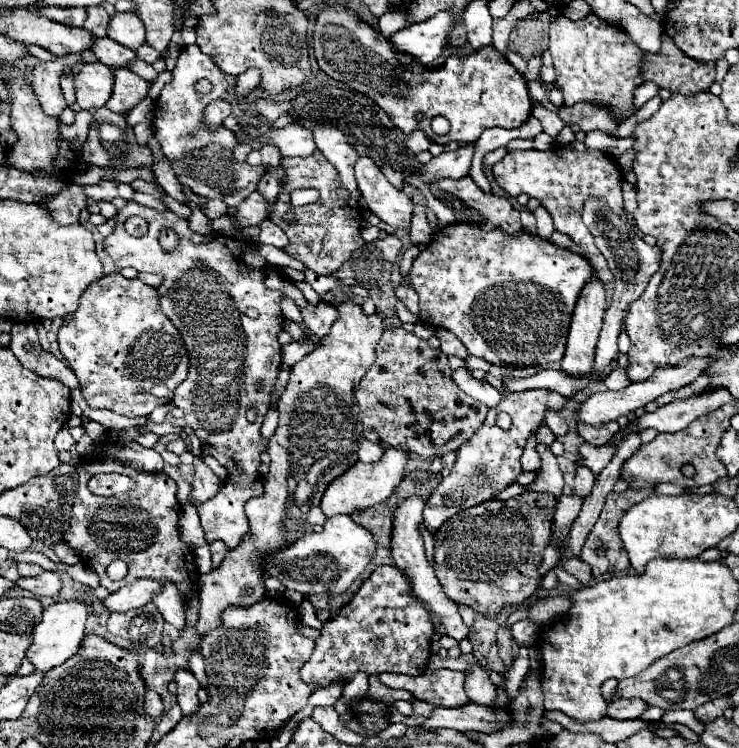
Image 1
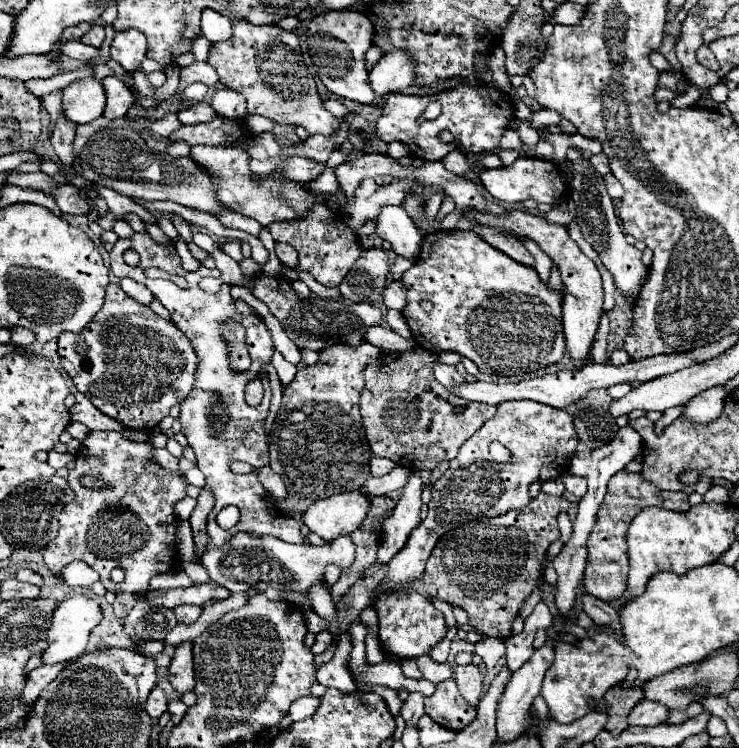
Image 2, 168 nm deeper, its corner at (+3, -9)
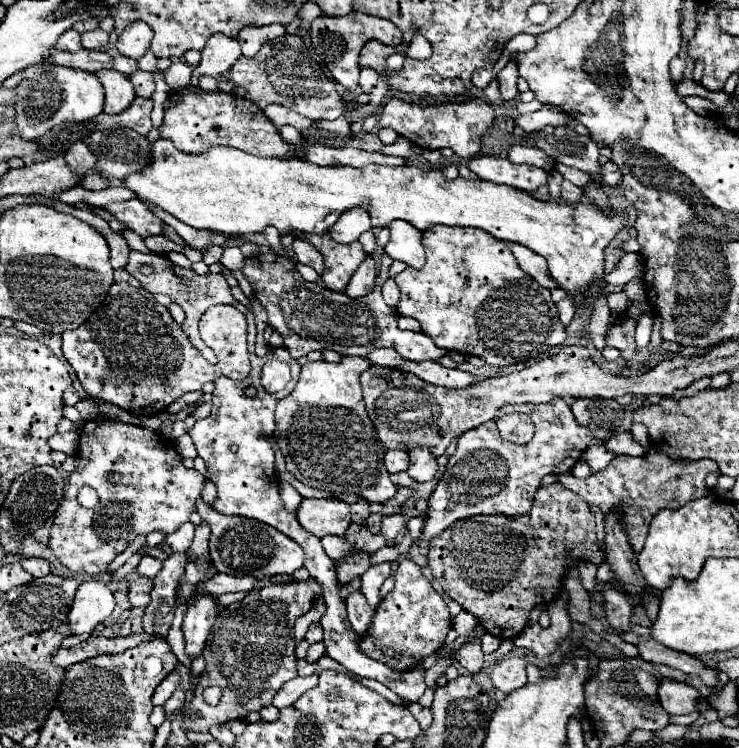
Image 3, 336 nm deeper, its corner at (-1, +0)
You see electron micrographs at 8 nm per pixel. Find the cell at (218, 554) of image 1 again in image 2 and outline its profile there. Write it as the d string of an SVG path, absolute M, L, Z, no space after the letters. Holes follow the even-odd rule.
M182 563L182 569L186 571L186 575L194 581L194 583L210 583L210 575L206 571L206 567L202 567L202 563Z

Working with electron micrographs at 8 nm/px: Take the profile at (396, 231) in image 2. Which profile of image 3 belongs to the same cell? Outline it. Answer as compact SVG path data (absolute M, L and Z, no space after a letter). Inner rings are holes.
M394 220L390 224L390 240L384 246L386 254L394 260L400 260L408 264L410 268L422 268L424 266L424 246L420 242L422 232L410 226L404 220Z

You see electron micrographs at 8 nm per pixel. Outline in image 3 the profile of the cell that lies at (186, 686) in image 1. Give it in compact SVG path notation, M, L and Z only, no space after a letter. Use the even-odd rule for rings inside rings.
M196 594L194 602L188 606L184 614L184 640L186 640L186 652L190 658L202 654L204 642L210 634L210 626L214 624L214 618L218 616L218 600L210 598L210 594Z

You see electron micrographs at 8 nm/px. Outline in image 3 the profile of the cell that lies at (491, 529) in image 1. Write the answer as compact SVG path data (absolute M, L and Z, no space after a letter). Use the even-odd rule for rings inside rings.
M558 482L538 490L534 508L526 516L474 516L468 520L458 520L438 534L438 538L428 542L428 566L432 568L432 574L440 582L442 590L464 610L474 614L488 634L500 640L512 640L518 636L528 626L530 610L534 606L554 602L564 586L566 568L570 562L580 560L596 566L604 562L604 552L596 538L594 514L590 512L586 500L566 490Z

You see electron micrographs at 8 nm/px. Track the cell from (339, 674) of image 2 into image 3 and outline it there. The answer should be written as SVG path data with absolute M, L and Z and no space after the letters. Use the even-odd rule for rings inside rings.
M352 592L346 598L346 608L348 608L348 620L354 626L354 632L366 634L366 630L370 626L370 620L372 620L372 614L374 614L374 610L368 606L366 598L358 592Z

